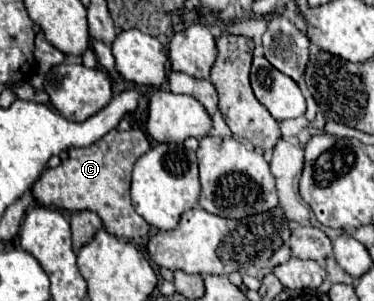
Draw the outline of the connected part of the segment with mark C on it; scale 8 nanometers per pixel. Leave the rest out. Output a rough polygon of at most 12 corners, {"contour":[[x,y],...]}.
{"contour":[[142,129],[110,131],[34,183],[36,203],[90,209],[120,239],[150,225],[130,177],[152,147]]}

